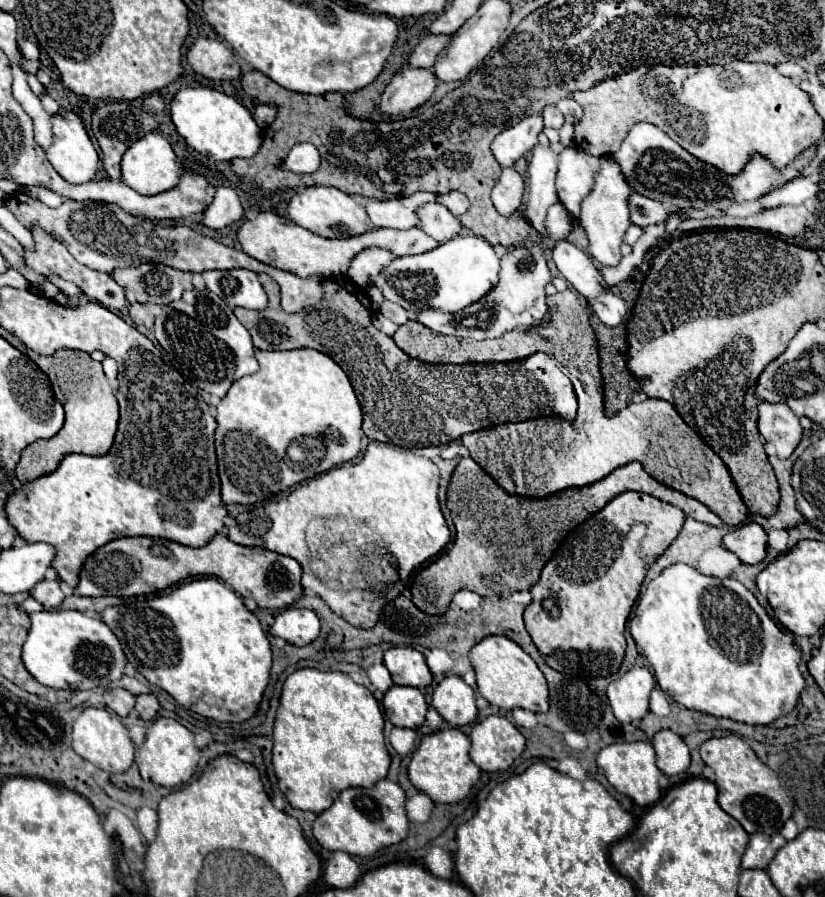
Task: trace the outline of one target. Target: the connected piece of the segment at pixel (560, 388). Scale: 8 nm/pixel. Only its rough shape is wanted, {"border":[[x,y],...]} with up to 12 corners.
{"border":[[365,291],[235,309],[257,349],[317,349],[349,377],[369,439],[443,445],[573,419],[555,359],[431,365],[371,323]]}

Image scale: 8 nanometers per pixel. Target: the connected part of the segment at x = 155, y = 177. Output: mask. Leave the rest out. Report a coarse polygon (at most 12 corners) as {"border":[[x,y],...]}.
{"border":[[151,131],[123,155],[123,183],[141,195],[173,189],[183,165]]}

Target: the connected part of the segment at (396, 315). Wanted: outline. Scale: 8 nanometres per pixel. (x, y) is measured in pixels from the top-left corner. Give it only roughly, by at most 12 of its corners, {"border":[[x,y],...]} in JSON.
{"border":[[383,301],[379,313],[397,325],[409,321],[399,303]]}

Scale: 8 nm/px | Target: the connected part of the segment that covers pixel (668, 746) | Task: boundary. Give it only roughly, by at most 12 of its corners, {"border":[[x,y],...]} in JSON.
{"border":[[673,731],[651,739],[657,767],[673,777],[689,767],[689,749]]}

